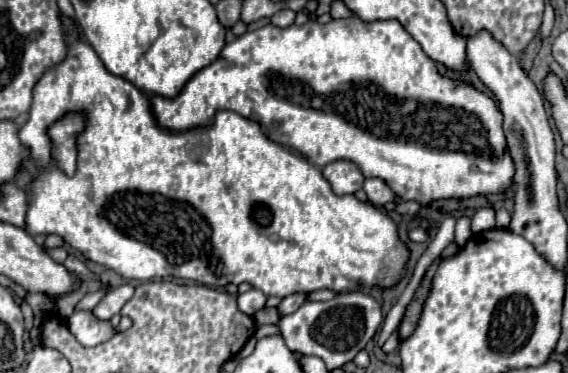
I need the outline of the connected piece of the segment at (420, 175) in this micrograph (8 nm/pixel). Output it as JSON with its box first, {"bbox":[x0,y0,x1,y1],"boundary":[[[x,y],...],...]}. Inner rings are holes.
{"bbox":[150,16,512,206],"boundary":[[[350,16],[346,20],[332,20],[328,24],[320,24],[316,20],[308,20],[304,26],[288,26],[288,28],[276,28],[272,24],[258,28],[254,32],[246,32],[244,36],[236,38],[234,42],[226,44],[220,60],[212,62],[204,70],[200,70],[192,80],[184,86],[184,90],[176,98],[162,98],[162,96],[150,96],[152,100],[152,114],[160,128],[172,130],[172,132],[186,132],[190,128],[210,126],[220,110],[232,110],[238,112],[244,118],[250,118],[260,124],[262,132],[276,144],[288,146],[292,150],[298,150],[302,156],[306,156],[312,164],[318,168],[326,166],[334,160],[350,160],[358,164],[362,174],[366,178],[382,178],[390,190],[400,196],[402,200],[414,200],[420,206],[428,206],[434,200],[446,200],[446,198],[472,198],[472,196],[490,196],[490,194],[504,194],[508,186],[512,186],[512,158],[508,158],[508,146],[504,138],[502,128],[502,114],[496,106],[496,100],[488,96],[486,92],[474,88],[466,80],[450,78],[438,72],[436,62],[428,58],[422,50],[422,46],[400,26],[396,20],[376,20],[376,22],[364,22],[358,16]]]}

